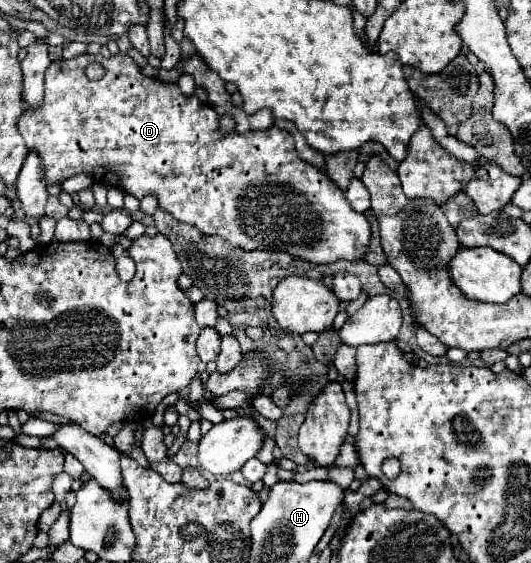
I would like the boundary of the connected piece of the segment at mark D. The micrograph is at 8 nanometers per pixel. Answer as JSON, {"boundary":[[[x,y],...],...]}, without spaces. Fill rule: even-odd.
{"boundary":[[[81,54],[73,60],[59,60],[59,62],[51,62],[51,66],[45,72],[45,100],[43,106],[39,110],[25,110],[23,116],[19,118],[19,134],[25,138],[27,148],[29,150],[37,150],[43,166],[45,166],[45,176],[47,182],[63,182],[65,178],[85,172],[87,176],[91,176],[97,184],[105,184],[105,186],[115,186],[121,188],[129,194],[133,194],[135,198],[143,198],[147,194],[155,196],[159,200],[161,210],[173,214],[179,222],[187,222],[193,224],[197,228],[201,228],[201,232],[205,234],[215,234],[225,238],[229,244],[245,248],[245,250],[261,250],[261,248],[269,248],[269,250],[281,250],[281,252],[289,252],[293,256],[299,256],[303,260],[309,260],[313,264],[331,264],[337,260],[361,260],[367,246],[369,246],[369,238],[371,238],[371,228],[369,222],[363,214],[357,214],[349,208],[349,202],[345,200],[343,192],[335,186],[335,182],[321,172],[319,168],[303,162],[297,156],[295,150],[295,142],[293,136],[277,126],[265,130],[265,132],[245,132],[245,134],[221,134],[219,130],[219,116],[217,112],[213,112],[213,108],[209,108],[207,104],[201,104],[195,96],[185,98],[179,90],[177,84],[161,84],[155,78],[145,78],[141,74],[141,68],[127,56],[127,54],[119,54],[119,56],[111,56],[111,58],[103,58],[101,54],[91,56],[91,54]],[[89,62],[99,62],[105,68],[105,76],[101,80],[89,80],[85,76],[85,68]]]}

